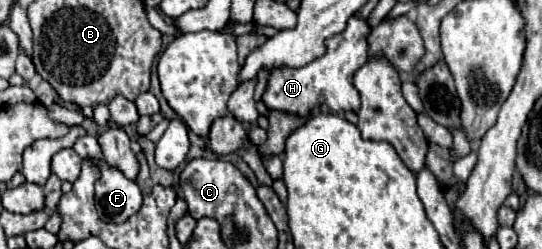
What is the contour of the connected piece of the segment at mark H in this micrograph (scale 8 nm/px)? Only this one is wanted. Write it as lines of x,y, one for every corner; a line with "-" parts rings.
352,16
348,20
348,26
342,34
330,38
326,42
328,50
324,56
308,62
302,68
278,68
270,72
268,88
262,96
262,102
270,110
286,110
300,116
306,116
316,104
326,104
332,112
340,110
358,110
360,106
360,94
354,88
352,76
354,72
368,62
368,36
372,26
366,18

